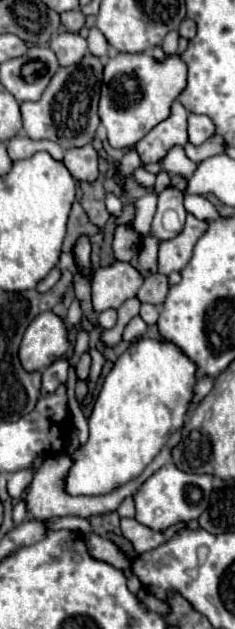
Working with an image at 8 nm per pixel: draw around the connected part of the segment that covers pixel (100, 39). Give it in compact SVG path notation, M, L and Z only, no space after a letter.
M93 26L93 28L89 28L89 36L87 36L87 44L89 44L89 52L91 54L95 54L95 56L99 56L99 58L103 58L105 54L107 54L107 48L109 48L109 44L105 42L105 36Z

